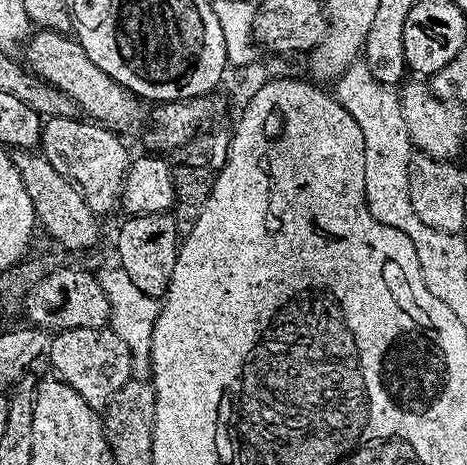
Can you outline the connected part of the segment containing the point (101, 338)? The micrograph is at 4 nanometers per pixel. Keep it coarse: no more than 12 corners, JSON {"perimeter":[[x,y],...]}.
{"perimeter":[[110,328],[49,339],[53,373],[89,406],[132,377],[128,345]]}

